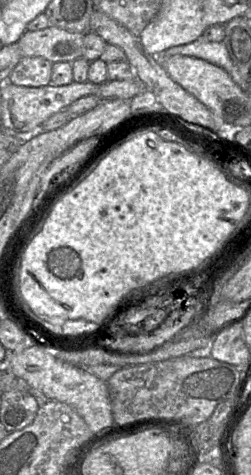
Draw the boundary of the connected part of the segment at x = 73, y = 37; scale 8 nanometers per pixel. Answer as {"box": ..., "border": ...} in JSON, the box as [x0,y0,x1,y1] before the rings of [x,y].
{"box":[17,26,84,63],"border":[[[55,26],[27,30],[17,41],[23,57],[44,57],[52,63],[72,63],[82,57],[84,33],[70,32]]]}

